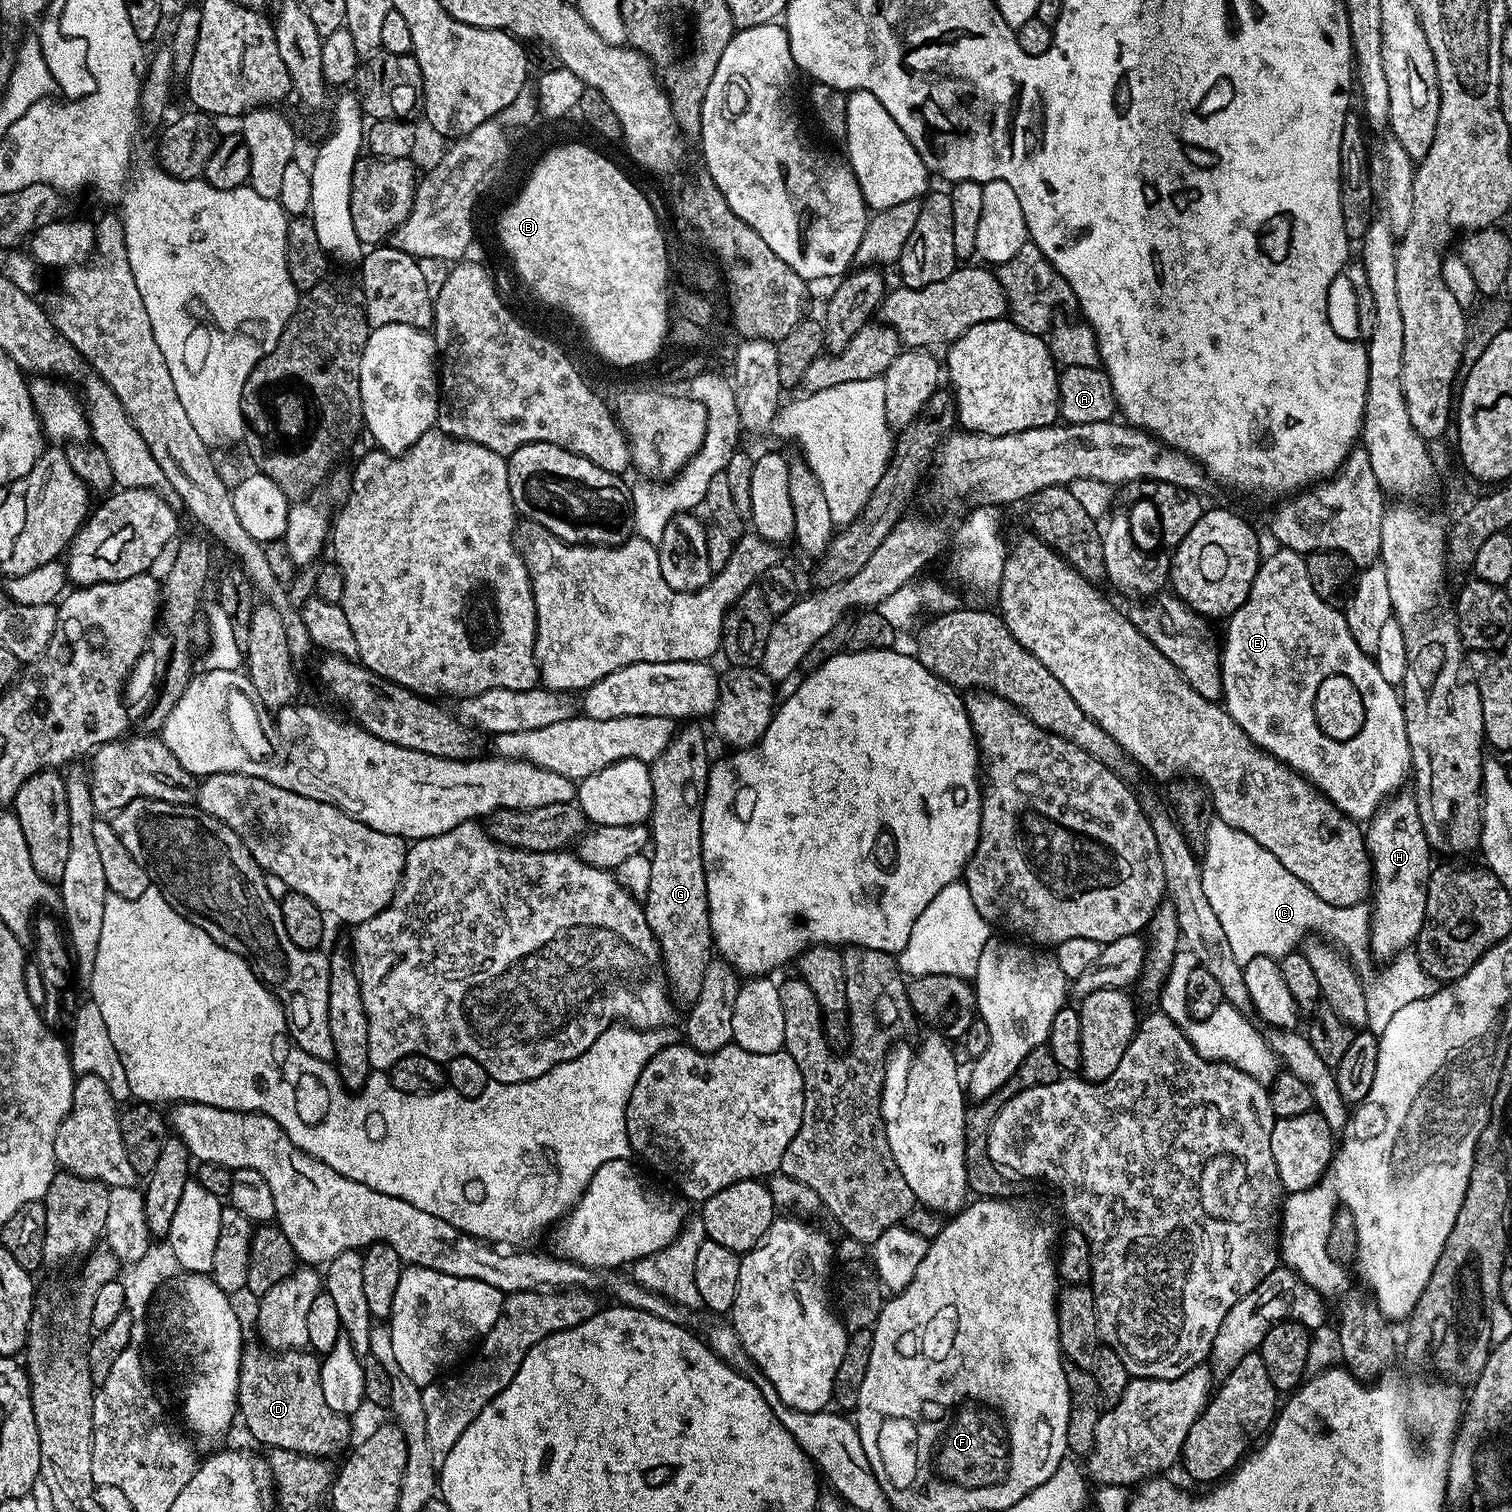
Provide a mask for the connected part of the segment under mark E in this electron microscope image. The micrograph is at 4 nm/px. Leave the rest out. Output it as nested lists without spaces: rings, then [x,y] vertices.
[[[1277,547],[1276,552],[1272,552],[1263,557],[1260,561],[1260,569],[1254,578],[1254,586],[1250,586],[1250,594],[1246,602],[1234,613],[1227,617],[1228,633],[1222,640],[1222,651],[1220,654],[1220,674],[1221,686],[1223,688],[1222,706],[1242,726],[1242,730],[1257,746],[1264,752],[1270,753],[1275,760],[1281,760],[1289,768],[1293,768],[1300,775],[1305,776],[1317,788],[1321,794],[1327,798],[1331,804],[1349,816],[1351,820],[1357,822],[1367,822],[1372,819],[1372,815],[1379,810],[1380,805],[1393,795],[1401,787],[1400,784],[1410,776],[1412,766],[1412,751],[1406,738],[1406,718],[1404,717],[1404,705],[1399,691],[1392,689],[1392,684],[1403,685],[1406,678],[1406,638],[1402,634],[1402,626],[1395,618],[1390,618],[1382,626],[1380,637],[1378,638],[1378,650],[1375,657],[1368,656],[1354,642],[1354,634],[1350,634],[1350,626],[1346,622],[1343,611],[1336,610],[1335,603],[1323,600],[1314,590],[1314,586],[1308,577],[1308,561],[1301,553],[1289,548]]]

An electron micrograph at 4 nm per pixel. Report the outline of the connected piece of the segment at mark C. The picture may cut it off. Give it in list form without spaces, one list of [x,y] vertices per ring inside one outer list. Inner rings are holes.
[[[1218,818],[1212,819],[1208,823],[1207,845],[1202,853],[1201,867],[1202,888],[1208,904],[1217,915],[1218,922],[1222,922],[1222,930],[1226,930],[1226,938],[1230,941],[1230,950],[1234,950],[1234,958],[1238,958],[1240,965],[1250,962],[1250,958],[1255,956],[1279,958],[1287,952],[1295,952],[1309,934],[1327,938],[1333,945],[1339,946],[1357,969],[1363,970],[1370,964],[1368,928],[1372,925],[1372,913],[1369,905],[1361,902],[1354,906],[1330,906],[1330,902],[1322,902],[1322,898],[1318,898],[1306,882],[1294,878],[1294,874],[1290,874],[1290,870],[1286,870],[1286,866],[1282,866],[1270,850],[1258,846],[1250,834],[1242,834],[1242,830],[1234,830],[1234,826]]]

